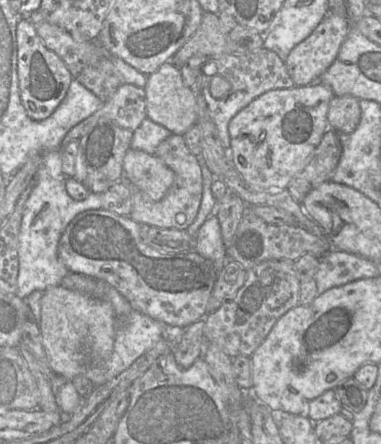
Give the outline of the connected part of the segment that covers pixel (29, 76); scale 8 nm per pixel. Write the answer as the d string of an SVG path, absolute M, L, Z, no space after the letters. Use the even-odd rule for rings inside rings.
M29 18L19 20L16 29L17 76L22 105L34 121L48 118L65 98L73 77L64 61L48 49Z

